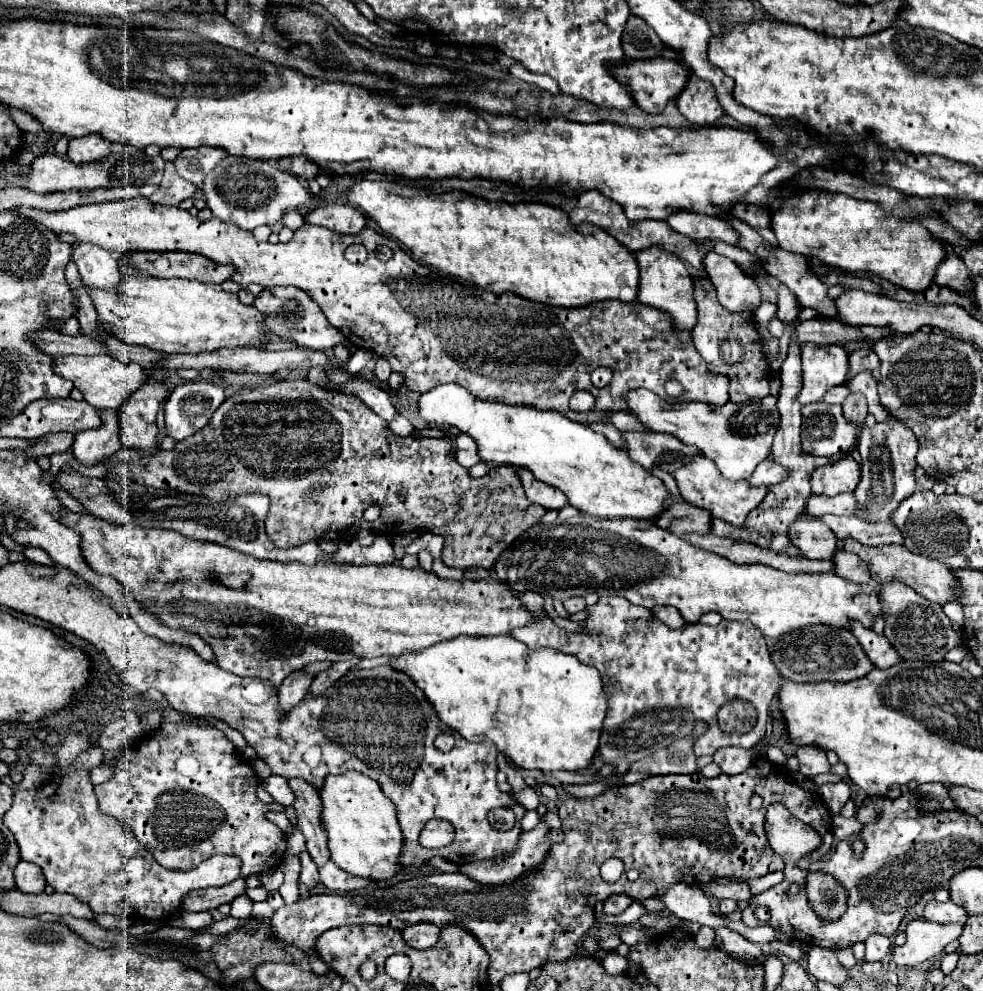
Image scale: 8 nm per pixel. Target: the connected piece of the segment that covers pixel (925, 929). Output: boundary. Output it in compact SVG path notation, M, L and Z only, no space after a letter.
M915 919L907 925L907 941L901 947L893 947L893 961L901 967L907 965L919 965L923 961L933 959L939 955L947 943L957 939L963 931L963 925L951 923L951 925L941 925L941 923L931 923L923 919Z

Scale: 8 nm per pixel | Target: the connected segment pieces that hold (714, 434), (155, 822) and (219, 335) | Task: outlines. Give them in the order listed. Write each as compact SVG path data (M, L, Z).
M635 389L627 395L629 409L637 415L641 423L657 433L671 433L679 437L685 445L695 445L707 459L711 459L723 477L731 481L749 479L755 467L771 455L773 427L769 421L779 421L779 411L773 403L775 397L753 399L745 403L727 403L723 407L713 407L695 401L663 401L649 389Z
M163 723L155 733L151 733L147 739L143 739L135 749L127 749L125 751L125 759L117 765L117 771L115 775L107 781L107 783L101 783L95 787L95 795L97 795L97 801L99 801L99 809L101 813L105 815L111 815L111 817L117 817L119 821L123 821L123 825L135 833L135 837L147 847L151 849L151 855L155 857L155 861L159 861L163 867L169 867L169 869L191 869L195 867L197 863L205 861L207 857L213 857L217 853L229 853L229 855L235 855L241 859L241 877L249 877L249 875L261 875L263 871L269 871L269 869L275 869L283 857L285 857L285 833L271 821L265 819L265 813L271 809L271 807L279 807L277 803L273 805L265 805L259 801L257 805L257 795L255 795L255 787L257 787L257 775L255 771L239 761L239 751L235 749L235 745L223 735L223 731L215 729L215 727L207 727L207 725L189 725L189 723Z
M123 277L119 291L105 291L95 287L85 287L95 309L97 321L109 325L109 333L119 337L129 345L143 345L165 353L205 353L221 347L261 347L269 341L263 335L263 315L255 307L247 307L237 299L237 293L225 291L219 283L199 283L187 279L157 279L157 277Z

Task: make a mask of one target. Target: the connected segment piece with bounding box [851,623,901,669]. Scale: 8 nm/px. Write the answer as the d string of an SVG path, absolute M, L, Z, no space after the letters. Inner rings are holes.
M851 623L851 633L859 639L859 643L863 645L863 651L867 653L875 669L889 669L901 659L883 635L877 635L875 631L865 629L859 623Z

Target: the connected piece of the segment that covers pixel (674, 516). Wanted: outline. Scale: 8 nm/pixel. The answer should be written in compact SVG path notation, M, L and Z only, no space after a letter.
M677 501L675 505L667 507L655 523L673 533L673 535L685 535L685 533L709 533L711 531L711 515L705 509L699 509L695 505L687 505L687 501Z

